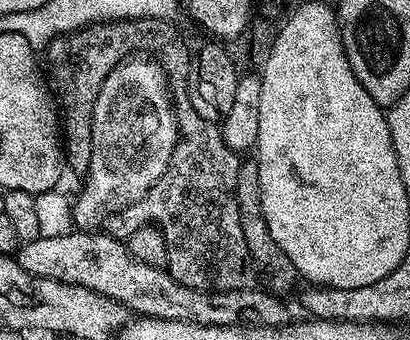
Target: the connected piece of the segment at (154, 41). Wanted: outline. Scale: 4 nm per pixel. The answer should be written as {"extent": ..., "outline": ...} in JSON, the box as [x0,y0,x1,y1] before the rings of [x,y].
{"extent":[45,18,192,168],"outline":[[[140,18],[138,20],[116,20],[114,22],[97,22],[93,26],[85,26],[81,30],[70,30],[68,34],[59,34],[45,47],[47,66],[51,69],[51,78],[55,81],[58,101],[61,103],[61,118],[65,130],[75,139],[65,146],[65,158],[79,168],[89,164],[91,155],[91,117],[93,104],[105,76],[120,62],[136,52],[143,52],[146,46],[151,46],[150,53],[157,56],[157,61],[164,70],[170,85],[174,87],[173,101],[176,110],[183,106],[183,114],[191,118],[190,96],[186,88],[188,74],[191,68],[192,55],[187,52],[183,38],[171,27],[170,21],[162,18]]]}

